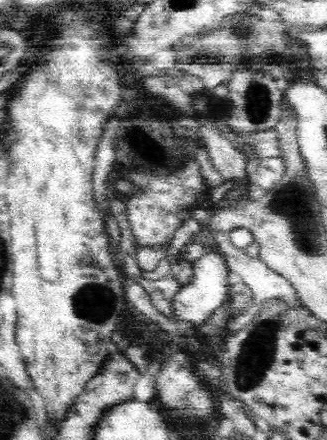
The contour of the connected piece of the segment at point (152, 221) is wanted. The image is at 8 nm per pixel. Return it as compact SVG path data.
M189 160L173 176L157 176L149 170L149 172L131 172L129 180L141 186L141 194L131 194L125 202L127 221L131 225L133 243L137 246L159 246L169 242L175 230L183 224L179 220L187 220L191 216L189 206L185 204L193 204L199 198L205 198L205 194L209 192L209 186L205 186L196 160Z

